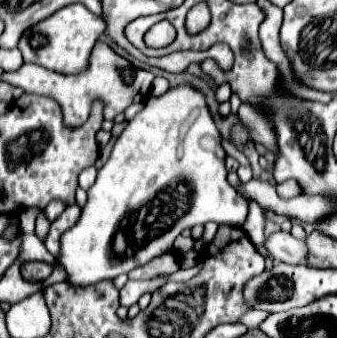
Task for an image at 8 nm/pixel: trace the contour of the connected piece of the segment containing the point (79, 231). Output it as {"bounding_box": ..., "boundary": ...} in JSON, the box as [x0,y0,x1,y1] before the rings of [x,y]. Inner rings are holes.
{"bounding_box":[57,85,249,287],"boundary":[[[181,85],[181,87],[175,87],[175,89],[169,89],[165,95],[161,97],[149,97],[145,101],[145,107],[143,111],[139,111],[135,115],[135,119],[131,119],[127,123],[127,127],[123,129],[123,133],[117,137],[113,149],[111,149],[111,155],[107,159],[107,163],[99,169],[99,175],[97,175],[97,181],[87,189],[87,203],[85,207],[81,207],[81,215],[77,219],[77,223],[65,231],[61,235],[61,251],[59,251],[59,257],[57,257],[57,265],[61,269],[65,269],[65,281],[71,285],[71,287],[87,287],[87,285],[95,285],[99,281],[105,281],[105,279],[115,279],[117,275],[121,273],[129,273],[131,269],[135,267],[141,267],[145,263],[149,263],[149,259],[157,257],[157,255],[163,255],[167,253],[169,249],[173,249],[173,241],[177,239],[177,235],[187,229],[187,227],[193,227],[193,225],[201,225],[201,223],[219,223],[219,225],[231,225],[231,227],[239,227],[243,229],[243,223],[247,219],[247,213],[249,213],[249,205],[247,201],[235,193],[235,189],[227,183],[227,169],[225,169],[225,151],[221,147],[221,135],[209,115],[209,109],[205,105],[205,97],[195,91],[193,87],[189,85]]]}

